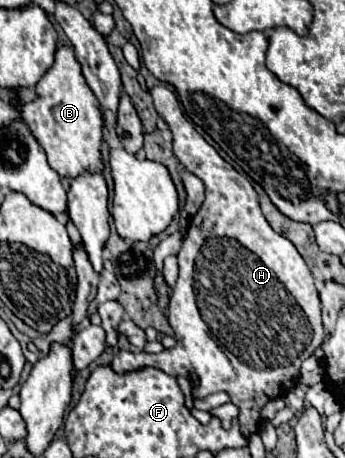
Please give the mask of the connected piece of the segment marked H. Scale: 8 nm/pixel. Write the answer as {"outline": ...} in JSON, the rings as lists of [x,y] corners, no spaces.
{"outline":[[[156,86],[150,90],[154,98],[156,112],[166,120],[174,136],[176,158],[204,182],[206,198],[192,218],[192,224],[184,236],[184,244],[178,252],[180,276],[174,286],[168,322],[176,332],[178,344],[160,354],[148,352],[128,352],[120,350],[112,360],[116,372],[140,370],[144,366],[154,366],[170,376],[188,376],[196,372],[200,378],[194,396],[208,396],[214,392],[226,392],[230,402],[238,406],[240,428],[244,438],[256,434],[262,426],[260,412],[272,398],[282,398],[290,392],[300,378],[300,364],[304,358],[316,354],[324,340],[324,328],[320,318],[320,298],[314,286],[314,278],[294,244],[282,234],[274,232],[264,218],[258,202],[258,194],[250,180],[236,172],[224,158],[194,130],[194,126],[184,116],[178,98],[166,86]]]}

